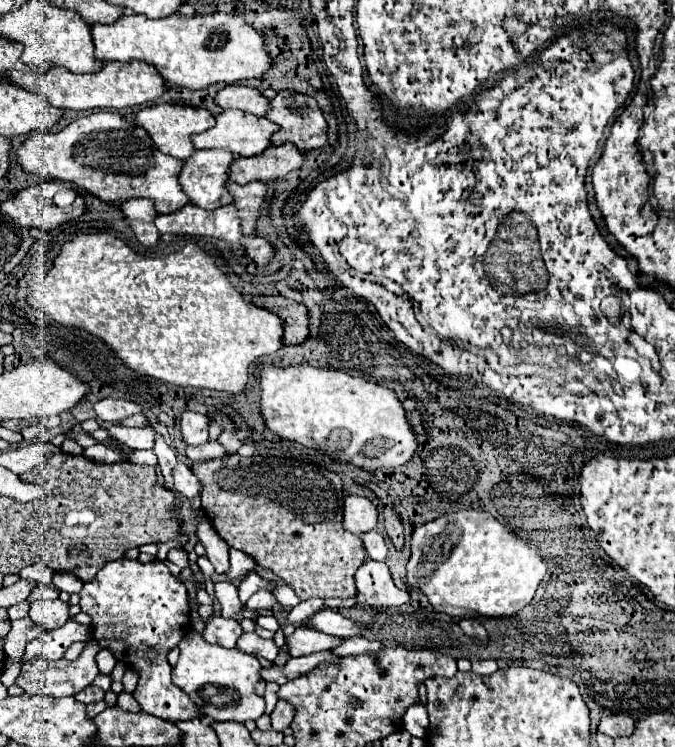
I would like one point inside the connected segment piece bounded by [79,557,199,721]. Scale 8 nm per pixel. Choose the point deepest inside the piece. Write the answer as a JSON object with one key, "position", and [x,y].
{"position":[139,610]}

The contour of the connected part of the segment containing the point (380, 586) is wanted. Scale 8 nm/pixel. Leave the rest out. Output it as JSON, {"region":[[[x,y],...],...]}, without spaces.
{"region":[[[367,561],[355,573],[359,601],[369,607],[399,607],[409,601],[409,593],[399,589],[385,563]]]}

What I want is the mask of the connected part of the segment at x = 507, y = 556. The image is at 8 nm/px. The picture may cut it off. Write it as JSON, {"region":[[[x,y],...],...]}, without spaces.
{"region":[[[457,511],[437,517],[429,523],[415,527],[411,537],[411,559],[407,563],[407,581],[411,587],[421,589],[431,605],[451,617],[507,617],[519,613],[531,603],[537,585],[547,573],[547,563],[541,553],[527,547],[511,529],[503,527],[491,513],[483,511]]]}

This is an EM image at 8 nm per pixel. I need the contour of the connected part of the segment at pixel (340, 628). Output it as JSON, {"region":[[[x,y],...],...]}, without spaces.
{"region":[[[321,609],[319,613],[315,613],[303,625],[319,629],[319,631],[323,631],[327,635],[333,635],[333,637],[357,637],[359,635],[359,625],[355,627],[355,623],[351,619],[341,617],[333,609]]]}

